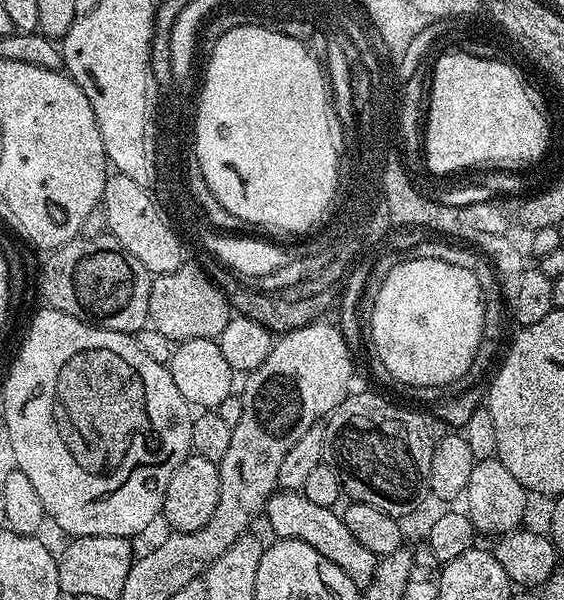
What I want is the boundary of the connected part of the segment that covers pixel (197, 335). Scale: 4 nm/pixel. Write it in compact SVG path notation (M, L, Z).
M197 263L185 265L171 273L163 273L153 279L149 298L149 323L152 330L163 333L174 344L188 339L220 340L223 329L231 317L231 308L216 282L213 283L200 271Z

